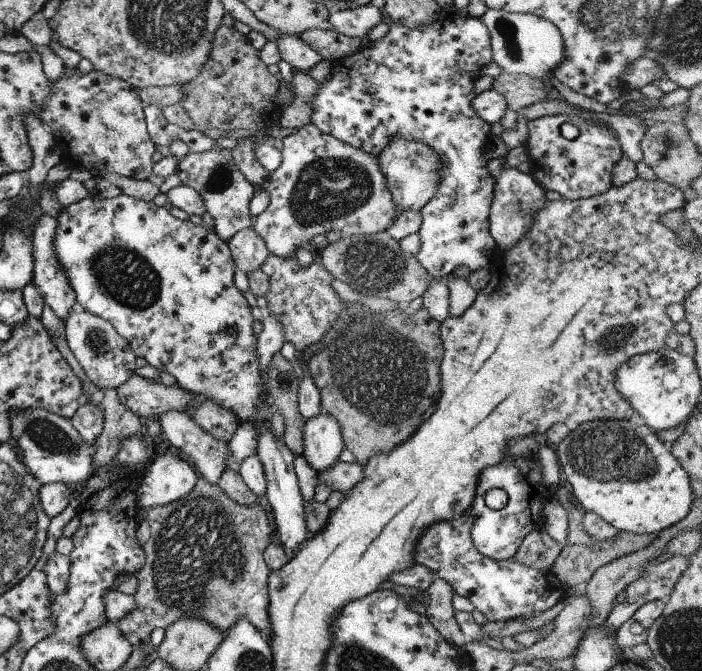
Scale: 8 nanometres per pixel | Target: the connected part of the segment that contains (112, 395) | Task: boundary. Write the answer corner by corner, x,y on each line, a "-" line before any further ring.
116,389
102,391
98,407
102,412
102,430
94,441
95,451
91,456
92,473
111,463
123,438
142,431
141,420
119,402

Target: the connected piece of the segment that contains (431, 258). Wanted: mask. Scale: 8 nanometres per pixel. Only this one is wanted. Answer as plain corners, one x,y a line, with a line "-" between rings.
455,13
454,16
440,15
431,24
425,24
425,26
417,26
417,28
405,28
403,24
399,22
388,21
389,30
385,33
385,36
379,40
374,40
368,43
368,45
362,45
359,51
352,53
350,56
343,56
339,60
331,62
331,74
329,79
319,83
318,89
313,95
311,100
311,114
309,114
309,123
313,124
319,132
333,136
333,138
351,145
353,148
357,147
360,151
373,156
379,156
381,150
391,142
391,138
403,138
403,140
413,140
413,142
421,142
425,146
429,146
437,156
439,156
439,162
441,162
441,168
439,168
439,182
437,182
437,190
433,197
419,210
421,216
421,223
419,224
419,249
415,256
417,262
421,264
421,267
430,275
433,279
443,279
450,273
453,273
455,268
463,266
469,268
470,272
475,270
486,269
489,266
490,255
495,248
494,241
488,232
488,212
492,202
494,178
487,172
486,165
489,161
489,156
485,154
487,152
489,137
490,137
490,125
481,120
473,110
471,110
471,100
475,96
473,92
473,82
480,77
479,70
491,62
491,48
489,43
489,32
487,28
483,26
483,22
480,19
469,17
466,13

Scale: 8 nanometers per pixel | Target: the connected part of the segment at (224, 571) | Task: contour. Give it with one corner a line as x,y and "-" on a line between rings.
199,477
191,492
183,498
165,506
141,507
140,520
147,522
150,536
141,546
145,562
141,569
133,574
137,579
137,589
133,594
135,608
116,623
121,634
131,644
132,650
148,644
148,636
154,628
165,629
181,618
205,620
211,628
217,628
222,633
229,630
235,620
245,619
265,638
271,634
267,616
267,580
271,571
265,565
262,554
274,541
274,535
263,508
257,502
249,506
236,504
229,500
216,484
209,484
205,478

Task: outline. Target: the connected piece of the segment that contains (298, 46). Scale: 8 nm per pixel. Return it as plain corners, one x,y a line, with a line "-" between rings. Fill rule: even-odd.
279,33
279,38
275,40
280,60
287,62
293,72
306,74
307,70
320,61
319,54
314,52
307,44
300,42
299,35

